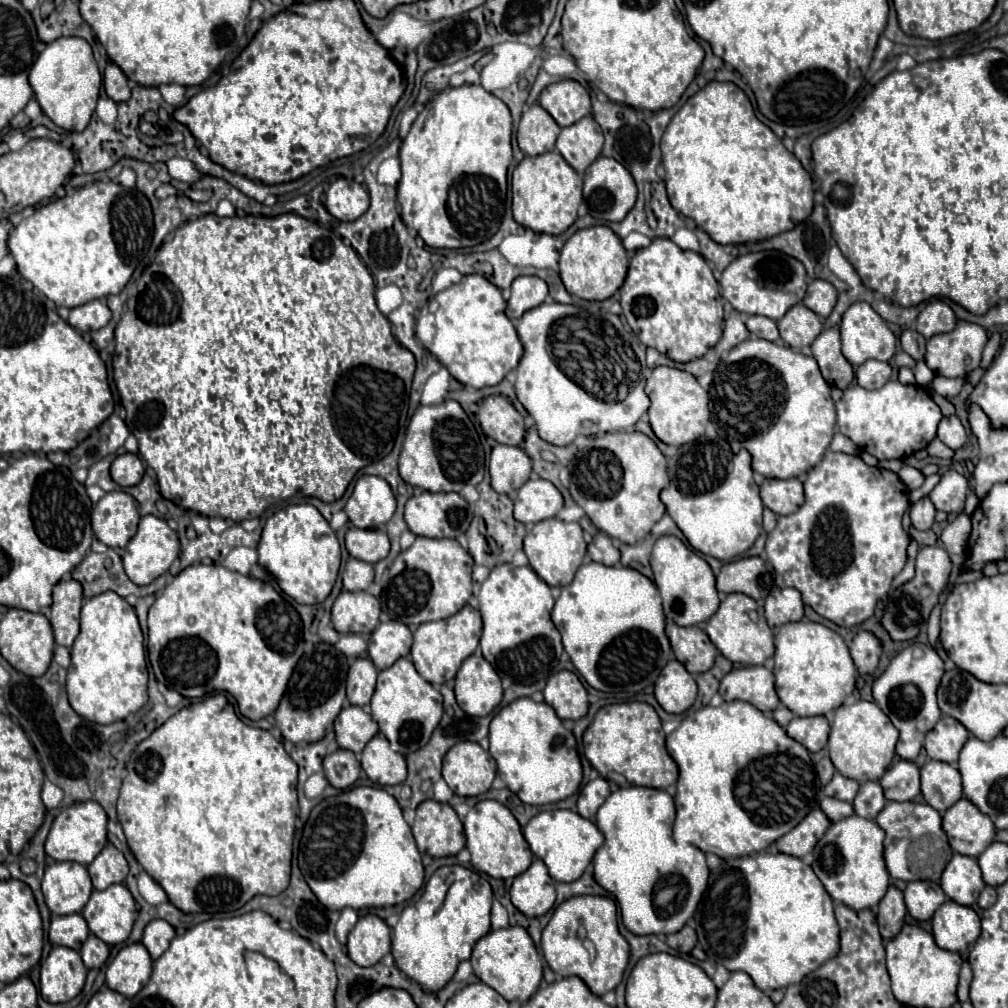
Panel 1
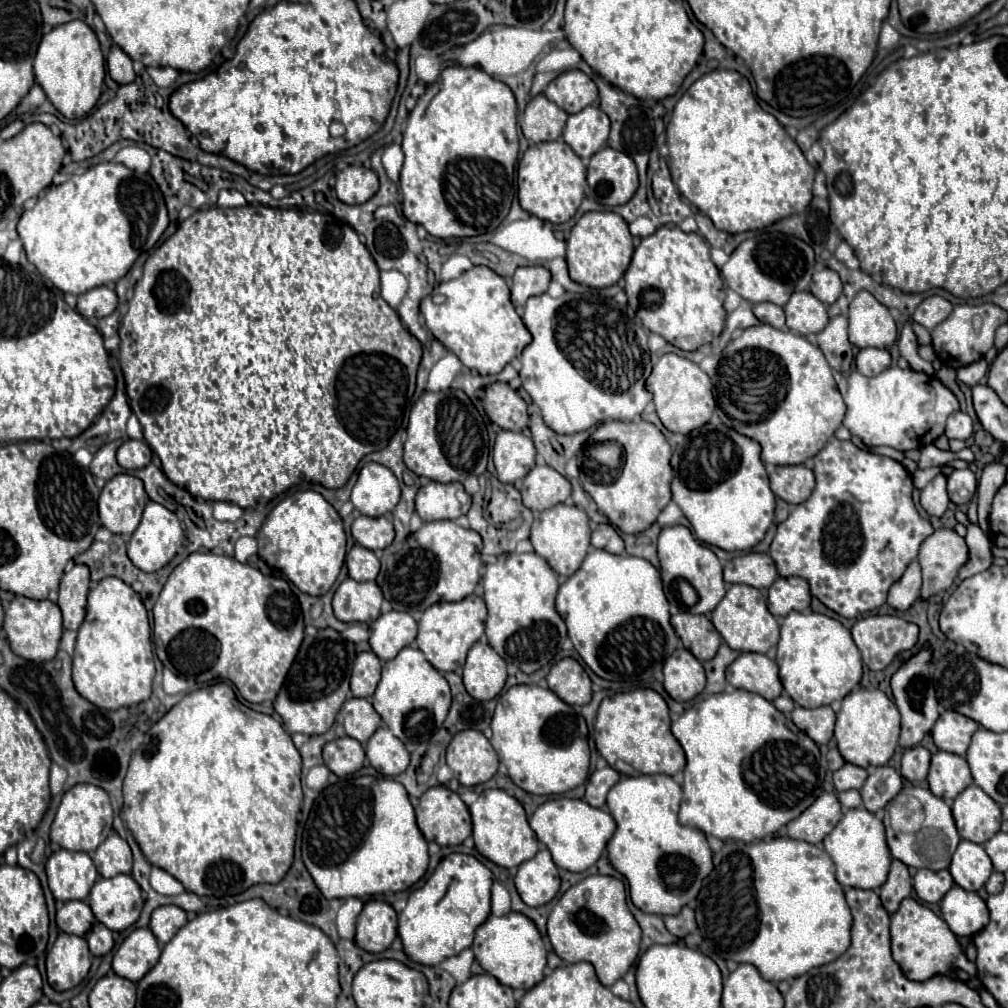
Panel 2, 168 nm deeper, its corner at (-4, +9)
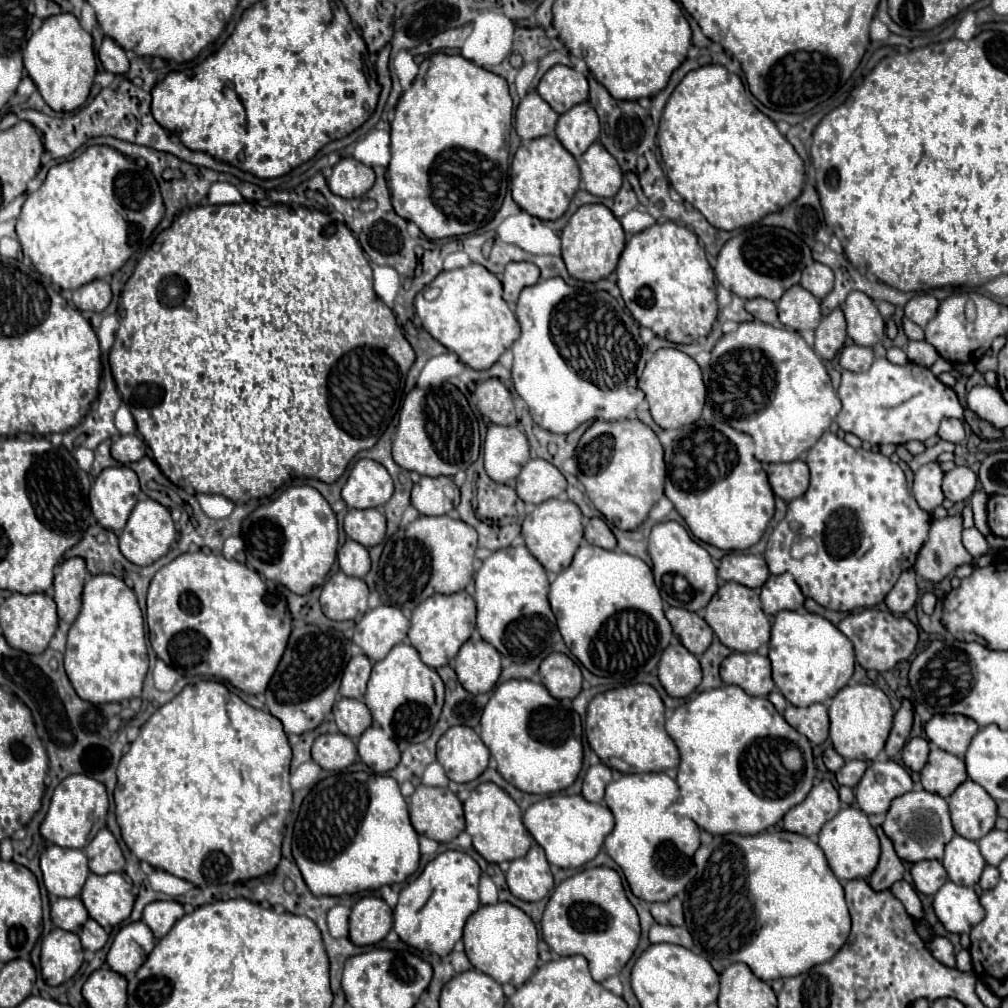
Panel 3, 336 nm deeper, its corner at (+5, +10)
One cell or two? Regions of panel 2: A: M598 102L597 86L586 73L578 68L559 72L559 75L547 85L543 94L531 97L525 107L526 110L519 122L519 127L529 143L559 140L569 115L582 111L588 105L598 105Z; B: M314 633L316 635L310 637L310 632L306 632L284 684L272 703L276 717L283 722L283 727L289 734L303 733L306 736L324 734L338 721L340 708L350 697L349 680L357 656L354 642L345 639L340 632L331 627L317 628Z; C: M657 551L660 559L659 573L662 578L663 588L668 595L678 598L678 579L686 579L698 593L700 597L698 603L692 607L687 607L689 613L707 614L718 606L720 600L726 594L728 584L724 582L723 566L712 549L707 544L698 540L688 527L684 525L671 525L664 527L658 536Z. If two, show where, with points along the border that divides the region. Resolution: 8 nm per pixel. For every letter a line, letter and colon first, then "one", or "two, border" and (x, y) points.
A: two, border (543, 93), (556, 103), (569, 114)
B: one
C: one

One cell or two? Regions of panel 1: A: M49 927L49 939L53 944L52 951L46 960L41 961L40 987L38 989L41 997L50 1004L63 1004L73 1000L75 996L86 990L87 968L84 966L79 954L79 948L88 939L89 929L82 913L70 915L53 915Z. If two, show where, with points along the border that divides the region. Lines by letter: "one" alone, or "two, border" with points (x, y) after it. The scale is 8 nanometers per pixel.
A: two, border (53, 945), (64, 945), (78, 951)

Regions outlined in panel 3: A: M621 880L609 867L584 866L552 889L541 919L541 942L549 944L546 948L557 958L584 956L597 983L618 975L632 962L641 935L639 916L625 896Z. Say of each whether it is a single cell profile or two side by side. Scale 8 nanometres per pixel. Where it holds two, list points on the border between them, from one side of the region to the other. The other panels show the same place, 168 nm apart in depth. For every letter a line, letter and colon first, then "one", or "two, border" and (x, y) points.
A: one

